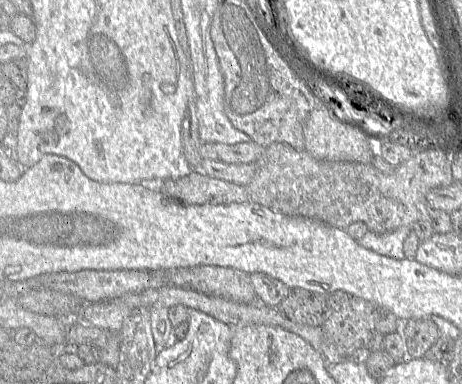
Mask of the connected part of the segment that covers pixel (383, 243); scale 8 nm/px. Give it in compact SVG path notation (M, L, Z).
M401 226L393 232L385 234L376 234L371 231L367 231L365 235L356 240L356 242L375 253L387 257L391 257L397 260L405 258L403 251L403 242L411 232L411 227Z

